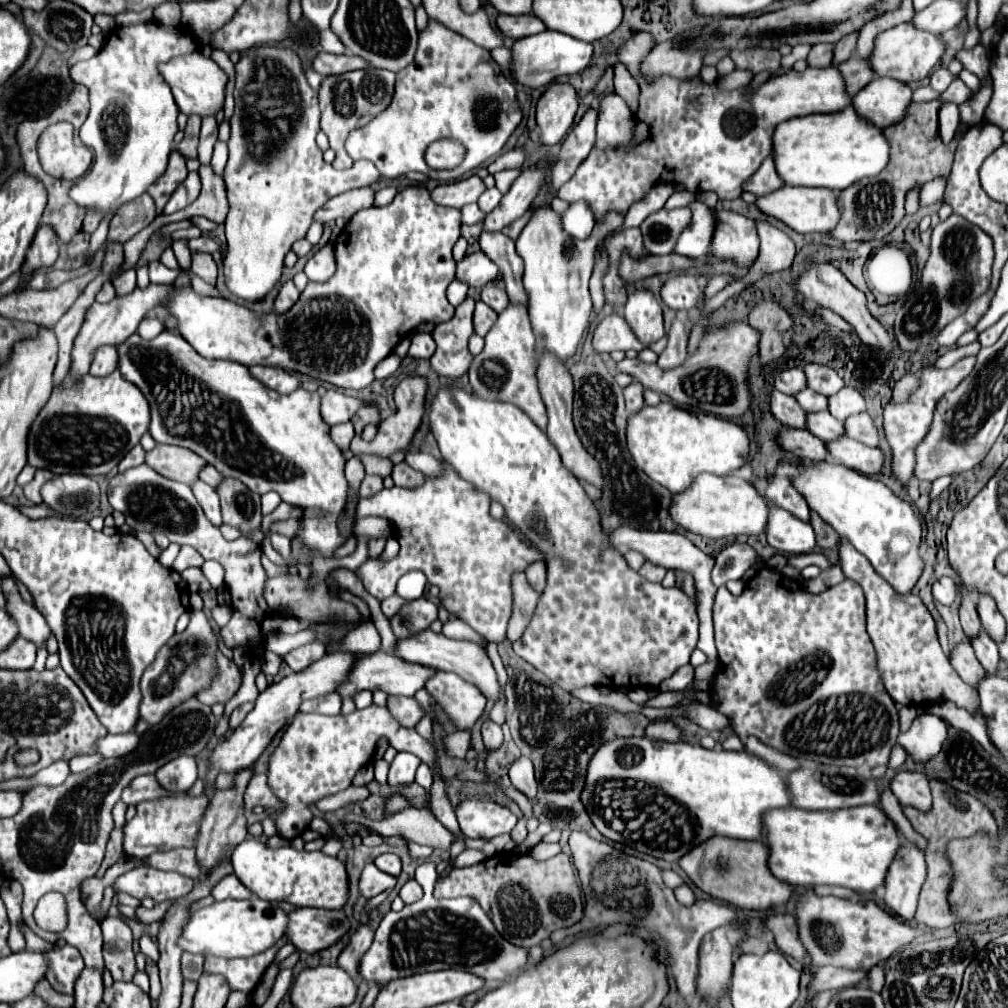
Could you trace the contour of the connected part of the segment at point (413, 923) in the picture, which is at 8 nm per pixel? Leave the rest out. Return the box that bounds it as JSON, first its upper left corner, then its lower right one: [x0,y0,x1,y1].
[359,861,529,989]

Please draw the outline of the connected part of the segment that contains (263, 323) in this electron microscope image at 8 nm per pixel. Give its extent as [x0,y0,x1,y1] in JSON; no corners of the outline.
[161,187,459,391]

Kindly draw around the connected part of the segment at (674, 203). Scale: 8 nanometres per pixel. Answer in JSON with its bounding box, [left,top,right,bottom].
[664,191,696,211]

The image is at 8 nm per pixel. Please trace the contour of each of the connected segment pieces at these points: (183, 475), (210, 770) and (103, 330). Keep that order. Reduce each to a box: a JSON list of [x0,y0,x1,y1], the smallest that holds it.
[[145,445,205,485],[203,653,355,799],[71,285,167,377]]

